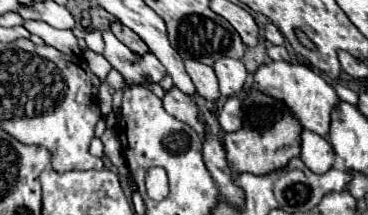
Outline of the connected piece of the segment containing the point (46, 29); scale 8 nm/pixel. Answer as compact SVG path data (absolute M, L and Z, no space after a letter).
M27 20L27 22L23 22L23 26L31 34L41 36L45 40L45 44L49 44L65 54L81 54L79 46L77 46L77 38L71 30L57 30L45 22L35 22L35 20Z

